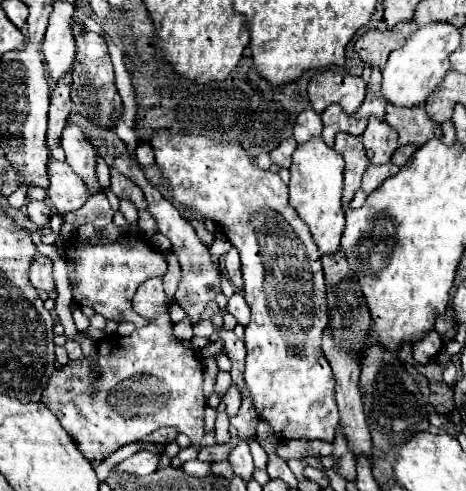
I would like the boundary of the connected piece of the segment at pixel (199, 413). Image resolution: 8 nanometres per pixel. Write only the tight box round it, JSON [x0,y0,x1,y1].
[42,277,206,462]

